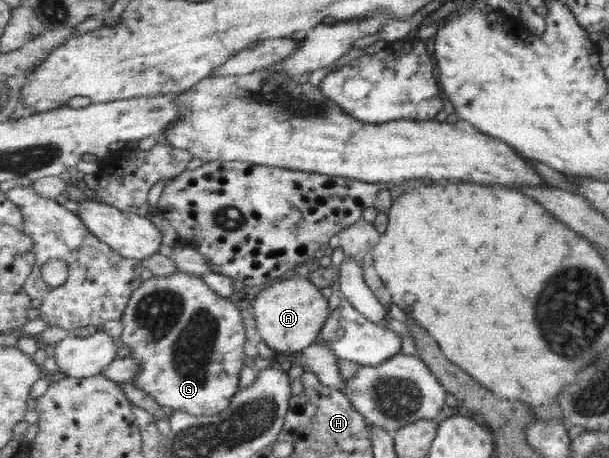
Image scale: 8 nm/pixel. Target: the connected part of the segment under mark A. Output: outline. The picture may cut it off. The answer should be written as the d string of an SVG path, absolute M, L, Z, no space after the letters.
M295 276L279 280L279 283L261 291L253 301L256 329L261 339L282 356L295 355L307 350L322 334L333 305L332 299L323 297L321 288L316 287L309 278Z

